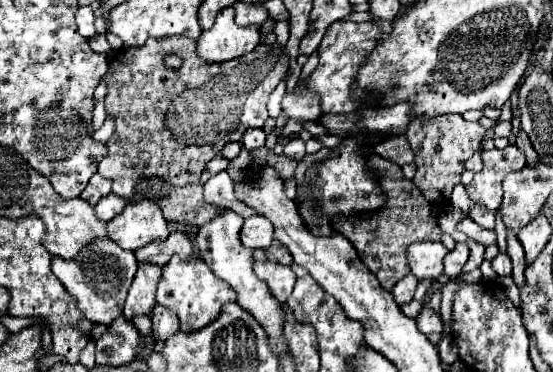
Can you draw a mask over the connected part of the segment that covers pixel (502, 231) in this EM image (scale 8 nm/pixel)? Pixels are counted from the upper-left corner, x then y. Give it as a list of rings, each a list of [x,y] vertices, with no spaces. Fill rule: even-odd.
[[[496,212],[496,236],[498,236],[498,248],[500,248],[500,252],[506,252],[506,234],[508,234],[508,230],[504,228],[504,222],[502,222],[502,218],[500,218],[500,212]]]

